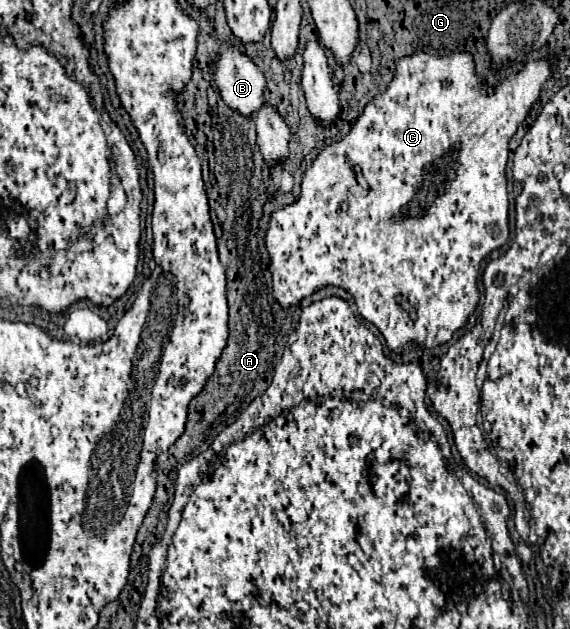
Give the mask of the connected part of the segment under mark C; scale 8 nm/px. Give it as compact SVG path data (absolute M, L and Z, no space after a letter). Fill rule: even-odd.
M416 52L408 58L398 60L398 74L390 82L388 90L380 96L376 96L370 104L366 104L364 112L352 126L352 130L334 146L322 150L318 158L308 168L300 198L282 208L276 210L270 218L270 226L266 232L266 248L270 252L270 272L274 280L274 296L282 306L298 304L302 298L310 296L314 290L334 284L344 290L348 290L358 306L358 312L364 320L372 322L382 336L386 338L386 344L394 352L402 352L408 342L416 342L422 348L436 348L452 338L452 334L466 326L468 316L474 312L478 304L478 288L476 288L476 276L480 272L480 262L496 248L506 244L508 240L508 190L506 190L506 162L508 162L508 140L514 136L518 124L528 116L530 106L540 96L540 86L552 76L552 68L548 60L532 60L520 70L518 74L506 78L498 88L482 86L478 76L474 74L474 60L468 52L458 52L452 56L436 58L424 52ZM350 164L356 164L360 172L364 172L364 182L368 188L362 188L356 180L356 172Z

